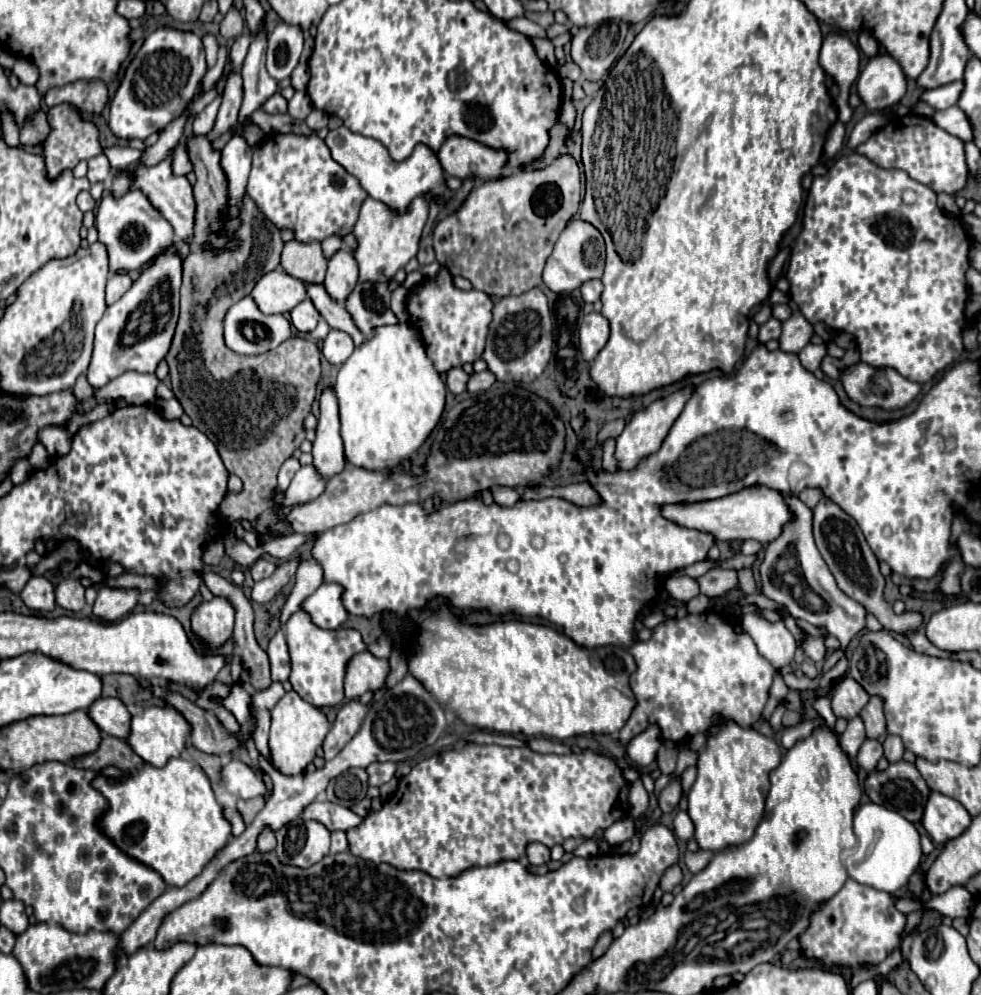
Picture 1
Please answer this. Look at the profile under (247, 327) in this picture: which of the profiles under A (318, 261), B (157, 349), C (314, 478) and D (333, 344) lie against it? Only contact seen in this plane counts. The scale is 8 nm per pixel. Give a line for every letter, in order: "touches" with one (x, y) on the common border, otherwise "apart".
A: apart
B: apart
C: apart
D: apart

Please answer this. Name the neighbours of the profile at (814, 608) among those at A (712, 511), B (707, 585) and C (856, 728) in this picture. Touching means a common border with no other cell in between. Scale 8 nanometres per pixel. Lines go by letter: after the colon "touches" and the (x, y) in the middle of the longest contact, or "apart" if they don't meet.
A: touches (787, 524)
B: apart
C: apart

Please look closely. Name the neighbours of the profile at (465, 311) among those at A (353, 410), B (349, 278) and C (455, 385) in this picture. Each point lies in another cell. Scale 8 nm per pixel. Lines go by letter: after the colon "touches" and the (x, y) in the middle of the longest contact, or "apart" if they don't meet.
A: touches (425, 347)
B: apart
C: touches (452, 367)

